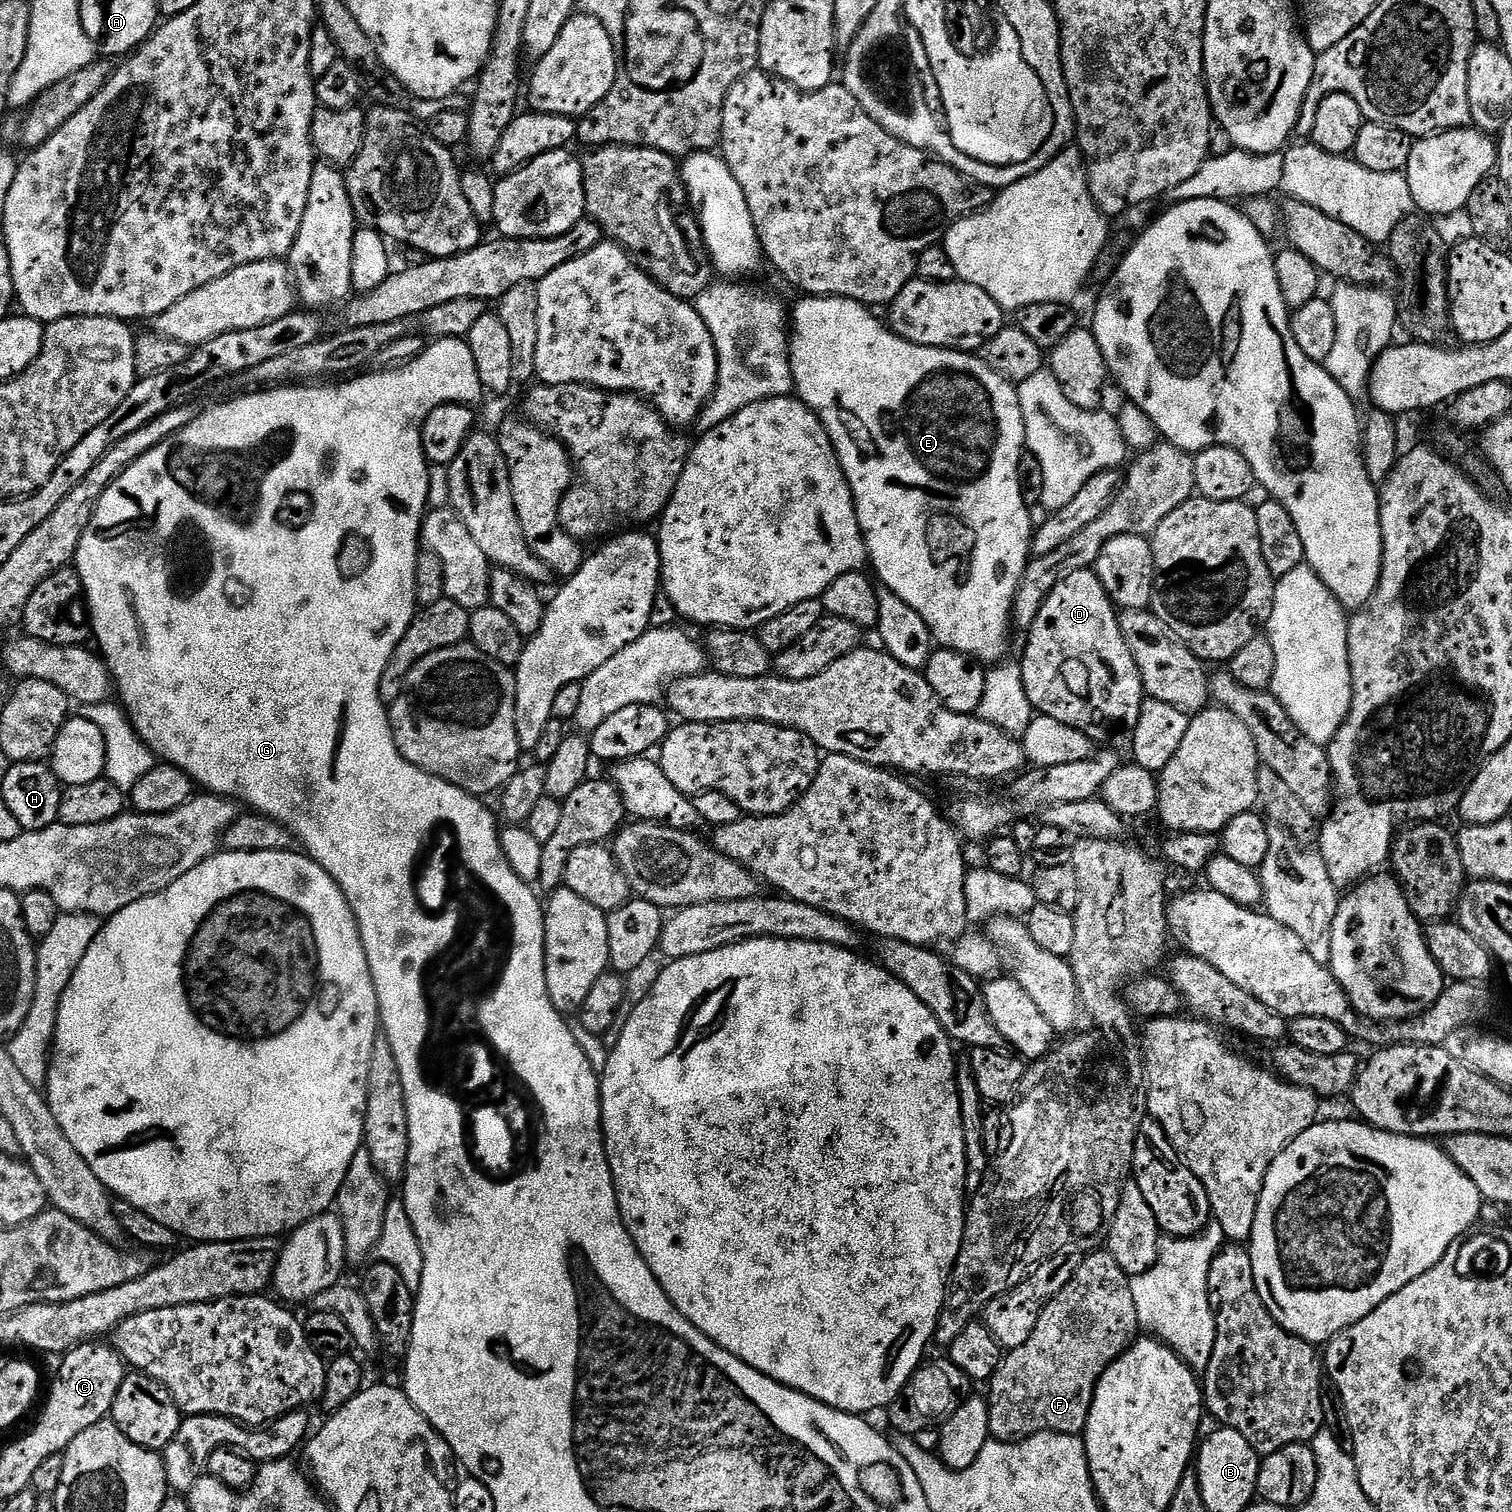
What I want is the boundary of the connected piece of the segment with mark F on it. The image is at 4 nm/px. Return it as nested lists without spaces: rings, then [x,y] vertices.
[[[1096,1250],[1085,1255],[1078,1270],[1066,1282],[1062,1290],[1042,1310],[1034,1334],[1022,1342],[1022,1346],[1011,1349],[1001,1359],[998,1370],[987,1385],[988,1413],[990,1414],[990,1436],[993,1440],[1003,1440],[1014,1444],[1034,1434],[1061,1432],[1080,1436],[1088,1425],[1088,1415],[1094,1402],[1096,1384],[1106,1374],[1106,1370],[1132,1347],[1141,1331],[1138,1306],[1134,1306],[1132,1281],[1118,1266],[1118,1262],[1107,1250]]]

